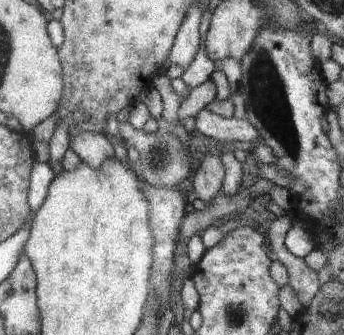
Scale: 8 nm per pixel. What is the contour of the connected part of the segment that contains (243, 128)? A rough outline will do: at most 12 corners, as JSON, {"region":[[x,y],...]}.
{"region":[[202,109],[196,131],[220,141],[256,141],[246,119]]}

